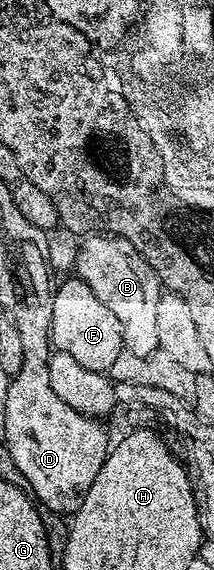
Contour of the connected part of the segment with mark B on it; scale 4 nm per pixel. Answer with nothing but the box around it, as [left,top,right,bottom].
[76,234,163,356]

